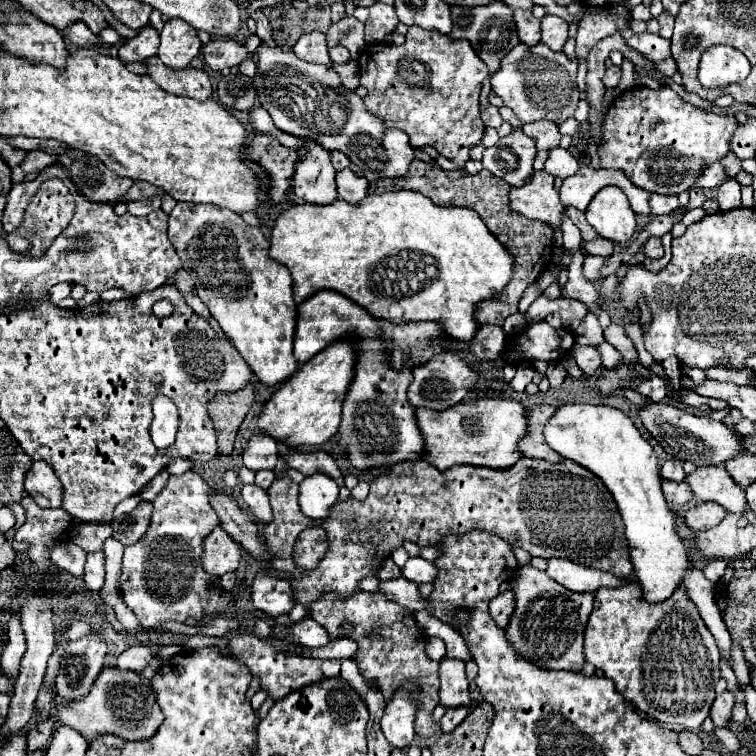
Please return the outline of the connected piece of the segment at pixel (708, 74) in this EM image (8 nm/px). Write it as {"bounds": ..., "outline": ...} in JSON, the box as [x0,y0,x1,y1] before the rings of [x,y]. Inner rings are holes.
{"bounds":[698,46,751,88],"outline":[[[711,46],[703,52],[698,78],[705,88],[719,88],[747,78],[751,64],[747,56],[731,46]]]}

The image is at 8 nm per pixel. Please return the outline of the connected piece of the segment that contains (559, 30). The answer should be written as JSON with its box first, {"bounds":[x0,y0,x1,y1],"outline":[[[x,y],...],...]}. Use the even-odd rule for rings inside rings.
{"bounds":[541,16,569,52],"outline":[[[545,16],[541,20],[541,30],[543,30],[543,42],[553,50],[553,52],[563,52],[563,46],[567,42],[567,32],[569,24],[559,18],[559,16]]]}

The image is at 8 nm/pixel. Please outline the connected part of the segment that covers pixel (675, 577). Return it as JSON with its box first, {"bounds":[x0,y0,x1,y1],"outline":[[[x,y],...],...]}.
{"bounds":[543,404,691,602],"outline":[[[563,404],[549,420],[543,434],[555,452],[591,470],[613,494],[625,524],[633,574],[643,588],[643,598],[647,602],[671,598],[675,588],[683,586],[683,576],[687,568],[691,568],[691,560],[687,558],[683,538],[677,534],[673,512],[661,492],[657,456],[631,418],[611,406]]]}

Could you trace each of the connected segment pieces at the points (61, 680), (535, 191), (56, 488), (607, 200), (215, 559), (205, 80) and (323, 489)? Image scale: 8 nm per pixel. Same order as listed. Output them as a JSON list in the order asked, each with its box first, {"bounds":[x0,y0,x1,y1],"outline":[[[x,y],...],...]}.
[{"bounds":[55,630,107,700],"outline":[[[95,630],[75,642],[69,642],[55,678],[57,694],[65,700],[85,698],[105,666],[105,656],[107,644]]]},{"bounds":[511,170,565,228],"outline":[[[545,170],[533,174],[533,180],[521,188],[511,188],[511,210],[525,218],[539,220],[551,228],[561,228],[565,204],[559,200],[559,192],[553,186],[553,176]]]},{"bounds":[25,460,63,508],"outline":[[[43,460],[33,462],[31,470],[27,472],[25,492],[41,508],[59,508],[63,502],[63,486],[59,478],[55,476],[53,468]]]},{"bounds":[585,186,635,244],"outline":[[[615,186],[599,190],[585,210],[587,222],[601,238],[625,244],[635,234],[635,212],[629,206],[627,196]]]},{"bounds":[203,526,241,576],"outline":[[[219,526],[203,540],[203,568],[211,576],[223,576],[239,566],[241,546]]]},{"bounds":[145,56,213,102],"outline":[[[157,56],[151,60],[145,60],[145,64],[149,68],[151,78],[171,94],[187,96],[187,98],[203,102],[203,100],[209,100],[213,92],[209,76],[203,70],[195,70],[195,68],[171,70]]]},{"bounds":[299,472,339,520],"outline":[[[317,472],[299,484],[299,508],[311,520],[323,520],[339,500],[339,486],[329,476]]]}]

